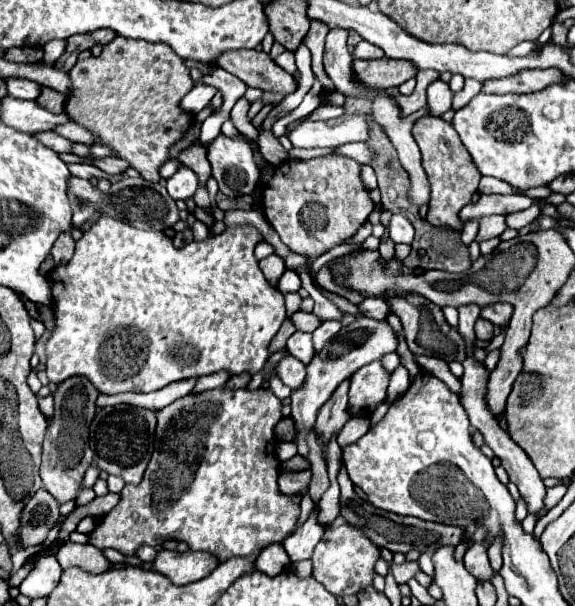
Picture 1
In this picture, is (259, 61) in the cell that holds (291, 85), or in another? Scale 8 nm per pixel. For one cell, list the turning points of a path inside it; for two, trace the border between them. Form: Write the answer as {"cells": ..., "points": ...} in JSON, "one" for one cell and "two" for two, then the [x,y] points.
{"cells":"one","points":[[272,74]]}

